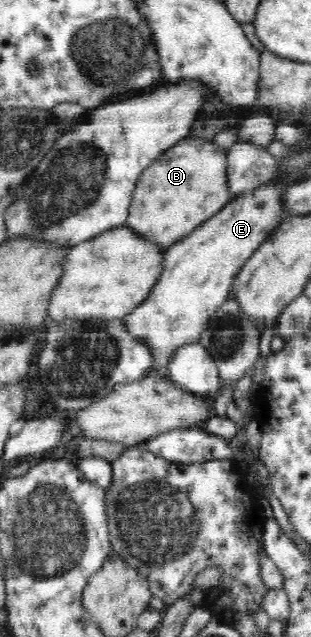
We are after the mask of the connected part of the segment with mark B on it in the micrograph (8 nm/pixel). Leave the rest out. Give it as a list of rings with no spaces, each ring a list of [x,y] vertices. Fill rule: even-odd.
[[[191,137],[181,139],[175,147],[161,155],[143,174],[140,174],[133,191],[126,226],[144,241],[149,241],[159,250],[167,251],[168,247],[183,241],[199,230],[204,223],[213,219],[231,199],[226,181],[227,155],[213,140]]]

